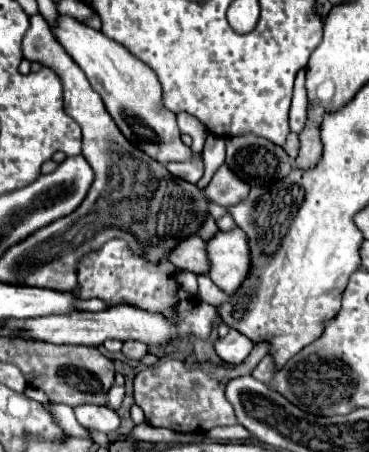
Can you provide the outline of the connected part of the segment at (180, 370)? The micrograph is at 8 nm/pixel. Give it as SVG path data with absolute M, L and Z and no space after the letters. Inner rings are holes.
M253 348L253 352L235 368L211 362L187 364L181 360L165 360L141 370L135 376L135 404L143 410L145 422L155 428L169 428L173 432L209 432L215 426L233 426L237 424L237 416L231 402L225 398L225 386L233 378L251 374L263 356L265 350Z

